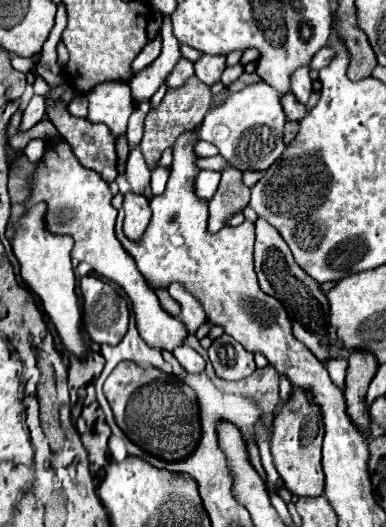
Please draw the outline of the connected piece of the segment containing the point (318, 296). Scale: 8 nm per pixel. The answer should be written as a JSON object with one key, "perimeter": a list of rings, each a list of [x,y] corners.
{"perimeter":[[[264,219],[256,221],[254,259],[262,291],[276,297],[286,307],[296,339],[304,343],[322,365],[328,363],[328,359],[342,359],[344,351],[340,351],[340,341],[336,339],[336,327],[328,323],[328,299],[320,289],[320,283],[302,271],[302,267],[292,259],[292,253],[280,233]]]}

